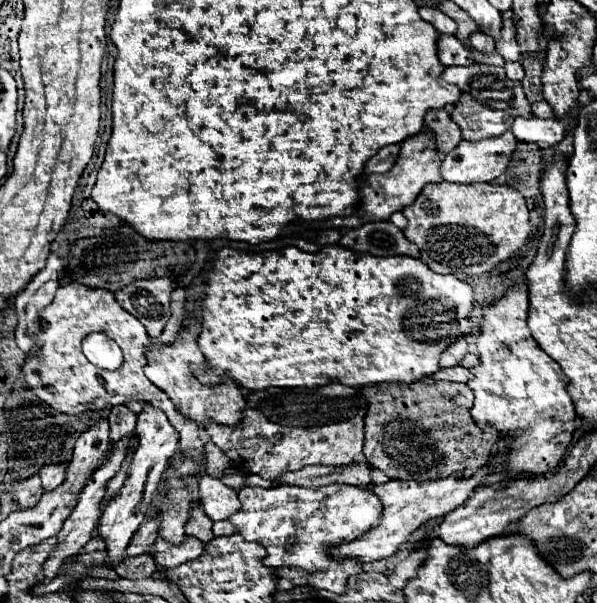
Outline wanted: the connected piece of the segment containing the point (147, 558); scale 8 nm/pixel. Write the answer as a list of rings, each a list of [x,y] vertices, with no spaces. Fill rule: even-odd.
[[[139,555],[139,557],[129,557],[125,561],[121,561],[115,567],[119,577],[125,579],[143,579],[143,577],[151,577],[157,571],[157,563],[151,555]]]

